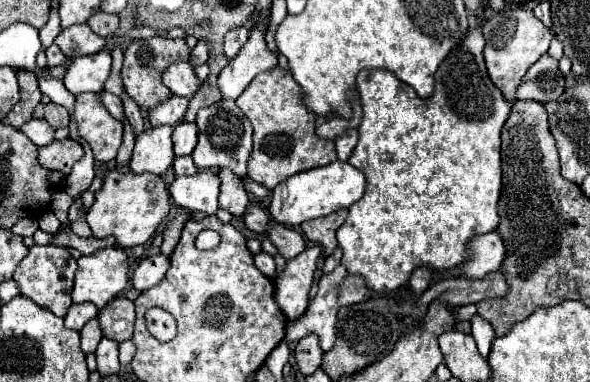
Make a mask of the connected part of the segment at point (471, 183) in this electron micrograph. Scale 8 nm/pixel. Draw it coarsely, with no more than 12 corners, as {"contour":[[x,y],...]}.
{"contour":[[481,26],[435,94],[361,70],[341,264],[389,294],[497,228]]}

